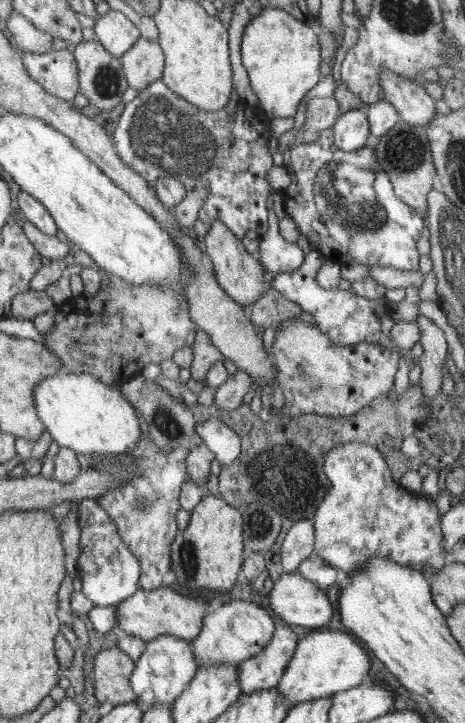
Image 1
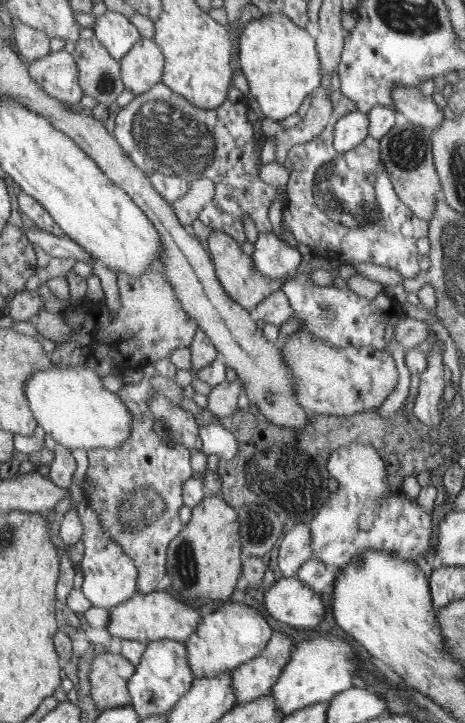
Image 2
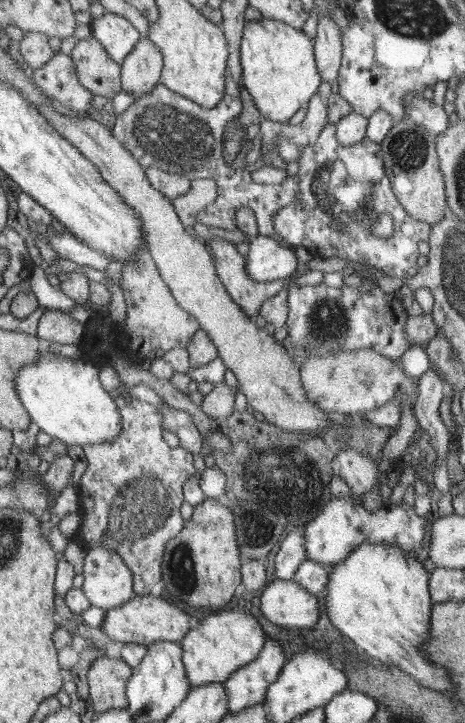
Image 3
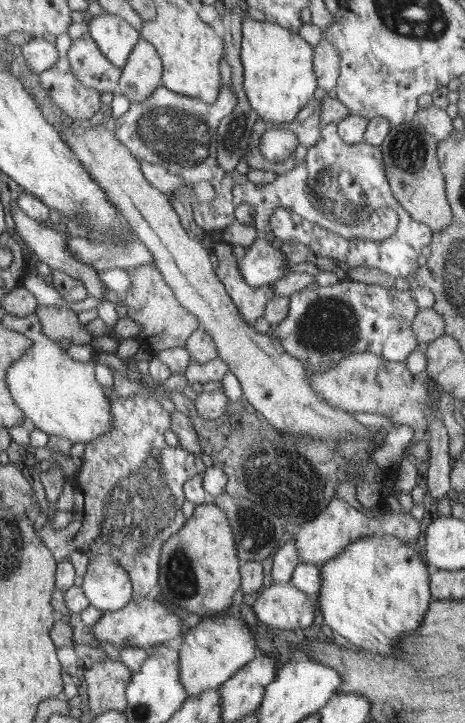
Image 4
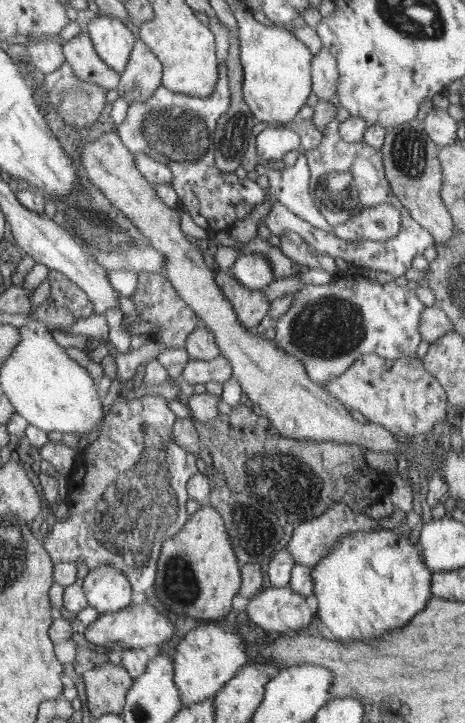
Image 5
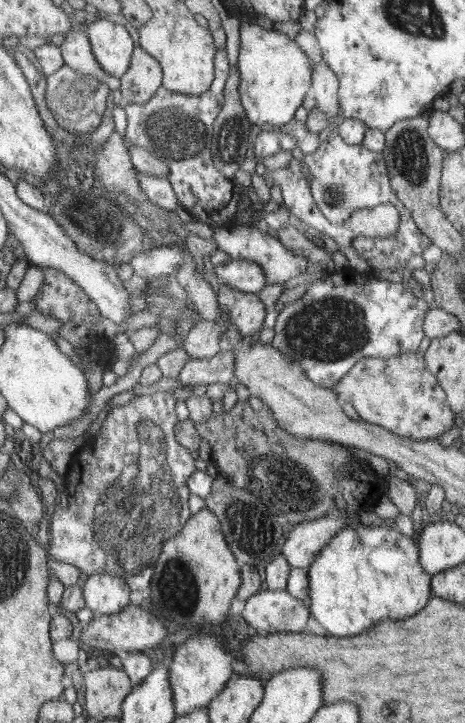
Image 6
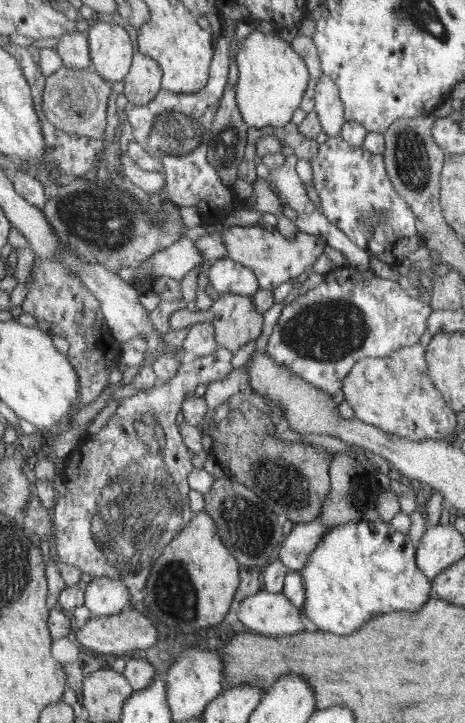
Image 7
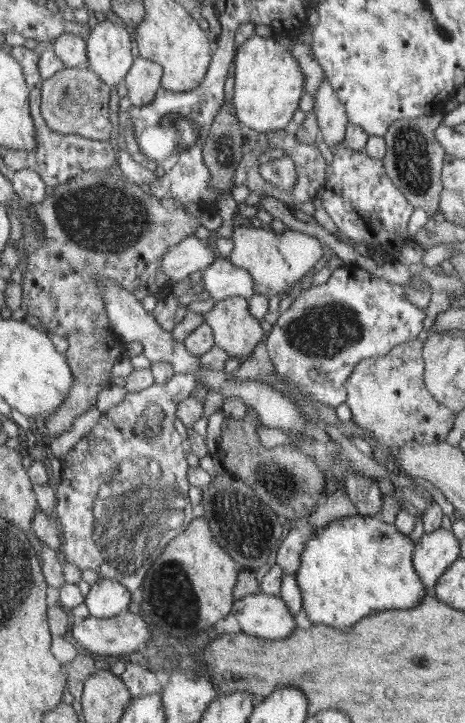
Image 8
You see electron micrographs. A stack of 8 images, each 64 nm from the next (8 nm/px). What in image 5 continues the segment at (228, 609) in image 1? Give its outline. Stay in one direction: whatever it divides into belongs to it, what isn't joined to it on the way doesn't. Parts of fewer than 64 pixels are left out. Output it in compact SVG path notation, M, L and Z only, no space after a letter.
M203 622L191 631L186 631L172 644L173 681L181 691L182 707L214 697L236 676L239 666L248 664L250 654L242 637L236 628L228 628L217 622Z

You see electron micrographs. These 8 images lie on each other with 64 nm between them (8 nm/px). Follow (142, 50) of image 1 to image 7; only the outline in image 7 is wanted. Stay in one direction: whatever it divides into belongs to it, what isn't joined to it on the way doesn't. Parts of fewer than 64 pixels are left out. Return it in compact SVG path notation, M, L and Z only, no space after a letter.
M138 51L133 68L123 80L124 95L134 105L147 105L159 93L162 76L160 66L152 58Z

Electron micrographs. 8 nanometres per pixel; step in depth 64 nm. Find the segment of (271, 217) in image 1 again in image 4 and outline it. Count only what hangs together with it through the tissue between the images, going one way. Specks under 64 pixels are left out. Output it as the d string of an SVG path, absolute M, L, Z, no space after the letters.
M263 236L257 238L249 247L246 248L245 256L238 261L241 267L242 276L250 286L259 287L264 285L272 286L273 283L280 281L289 273L292 266L286 254L280 249L274 248L272 242L265 241Z

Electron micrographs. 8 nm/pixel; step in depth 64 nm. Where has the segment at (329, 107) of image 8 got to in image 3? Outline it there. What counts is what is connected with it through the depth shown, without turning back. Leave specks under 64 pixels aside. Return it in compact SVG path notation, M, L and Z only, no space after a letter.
M325 15L318 21L315 48L317 50L317 70L322 82L332 84L337 81L341 66L342 40L340 29L330 15Z

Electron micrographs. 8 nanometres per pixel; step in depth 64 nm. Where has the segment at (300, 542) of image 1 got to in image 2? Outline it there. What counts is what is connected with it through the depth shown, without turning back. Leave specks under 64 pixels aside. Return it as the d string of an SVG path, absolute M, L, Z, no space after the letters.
M308 523L290 525L282 546L276 552L281 577L292 578L297 571L312 558L313 536Z

